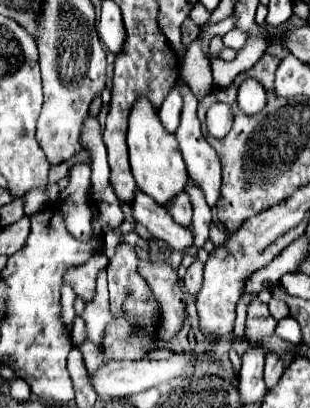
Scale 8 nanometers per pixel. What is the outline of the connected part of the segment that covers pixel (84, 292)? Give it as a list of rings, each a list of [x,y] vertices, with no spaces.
[[[95,253],[87,263],[69,269],[67,277],[63,281],[71,281],[71,285],[75,285],[75,293],[83,299],[83,301],[91,301],[95,297],[95,281],[97,281],[97,273],[101,269],[105,269],[109,263],[109,259],[105,257],[105,253]]]

